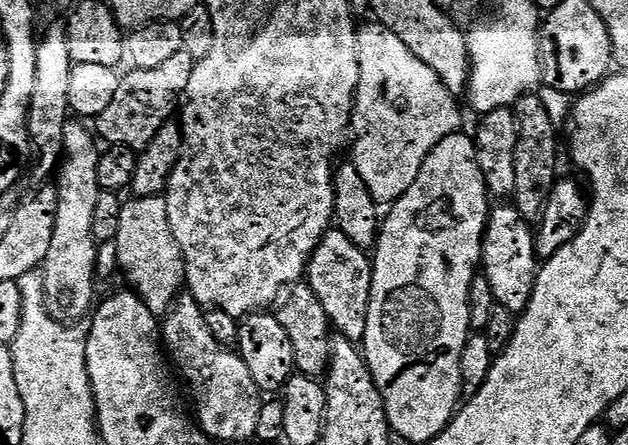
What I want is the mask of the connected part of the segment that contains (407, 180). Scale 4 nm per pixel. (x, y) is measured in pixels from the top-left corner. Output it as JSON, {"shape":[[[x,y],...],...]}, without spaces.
{"shape":[[[370,21],[368,25],[361,24],[357,30],[356,50],[359,51],[360,69],[355,111],[352,113],[352,164],[362,176],[371,197],[378,205],[386,207],[395,204],[413,186],[426,155],[434,146],[446,135],[459,132],[463,128],[462,115],[457,96],[384,24],[377,21]]]}

